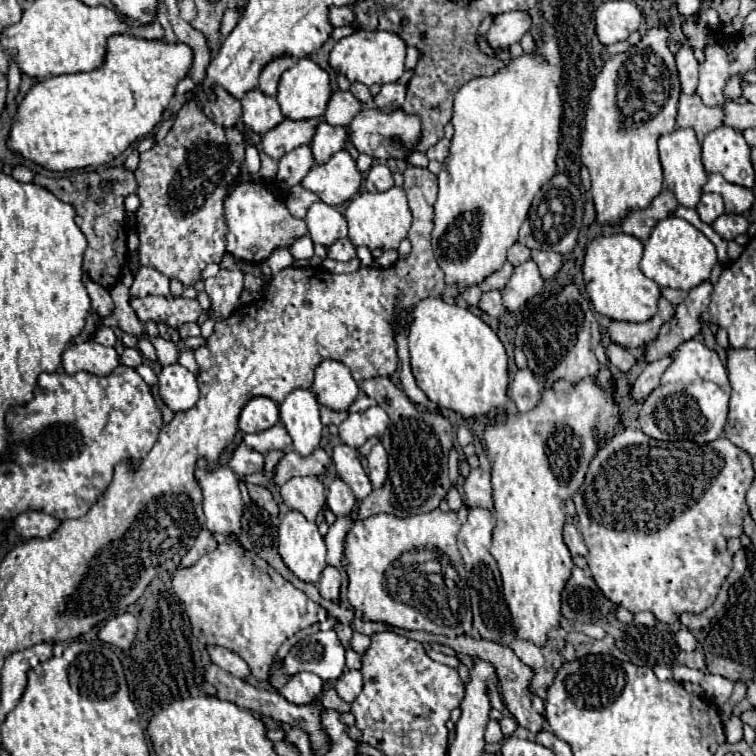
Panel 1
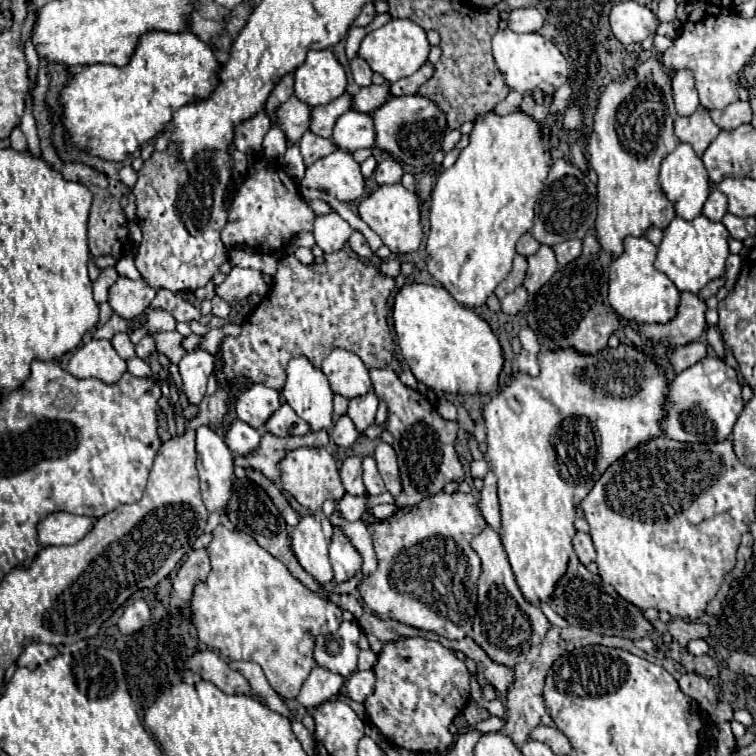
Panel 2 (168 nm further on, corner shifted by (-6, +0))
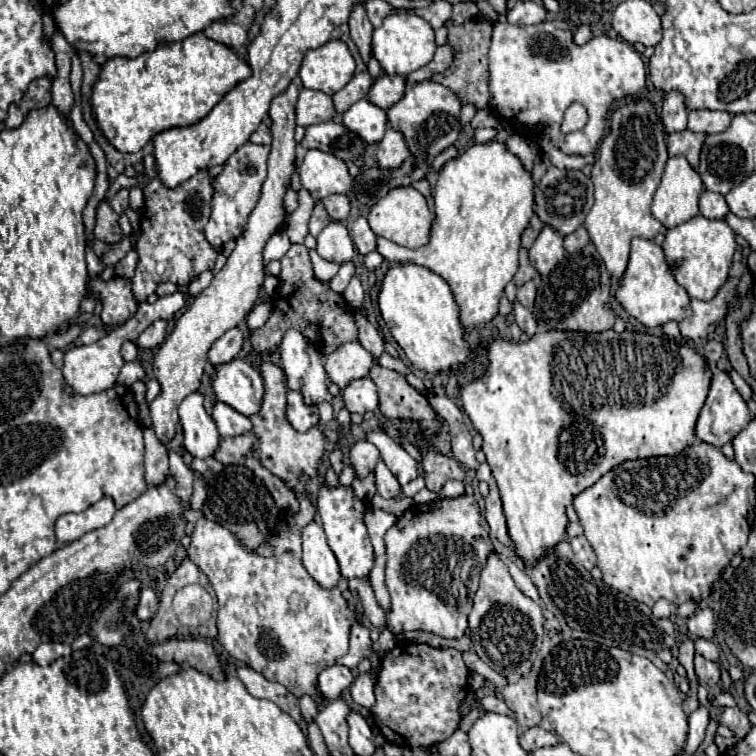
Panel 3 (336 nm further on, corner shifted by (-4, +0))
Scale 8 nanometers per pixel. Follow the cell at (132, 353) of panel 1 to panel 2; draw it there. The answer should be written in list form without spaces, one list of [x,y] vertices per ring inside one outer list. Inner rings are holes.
[[[152,334],[144,336],[144,338],[136,344],[136,356],[142,358],[142,360],[150,358],[150,354],[154,354],[154,352],[156,352],[156,344],[154,344],[154,336],[152,336]]]

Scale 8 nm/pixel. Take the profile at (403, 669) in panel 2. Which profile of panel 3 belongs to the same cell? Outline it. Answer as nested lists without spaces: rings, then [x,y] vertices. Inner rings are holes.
[[[398,642],[394,650],[382,656],[380,672],[376,680],[376,704],[370,708],[374,722],[380,724],[380,730],[388,742],[400,744],[400,746],[420,746],[420,748],[432,748],[446,738],[454,734],[460,722],[460,702],[466,698],[468,688],[468,668],[462,660],[462,652],[454,648],[432,648],[428,644],[416,644],[416,642]]]

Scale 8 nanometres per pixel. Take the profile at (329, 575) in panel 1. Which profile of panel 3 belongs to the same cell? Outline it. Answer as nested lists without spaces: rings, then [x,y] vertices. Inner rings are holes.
[[[322,484],[320,492],[318,492],[318,512],[320,518],[324,522],[324,532],[328,538],[328,546],[334,552],[338,564],[340,564],[340,572],[344,578],[360,578],[360,576],[368,576],[372,570],[372,562],[374,562],[374,554],[372,554],[372,544],[364,526],[364,510],[368,508],[366,502],[358,500],[352,494],[352,488],[326,488],[326,484]]]

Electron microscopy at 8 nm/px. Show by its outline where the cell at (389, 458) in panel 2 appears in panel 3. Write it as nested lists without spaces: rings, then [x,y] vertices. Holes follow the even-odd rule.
[[[370,432],[368,440],[380,450],[380,458],[390,468],[390,472],[396,476],[400,486],[406,486],[410,480],[414,480],[418,476],[416,460],[406,450],[402,450],[388,434]]]

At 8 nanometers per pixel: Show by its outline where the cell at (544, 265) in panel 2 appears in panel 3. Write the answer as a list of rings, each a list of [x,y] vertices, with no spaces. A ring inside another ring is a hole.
[[[544,226],[540,236],[528,250],[530,262],[540,276],[550,274],[550,270],[554,270],[554,266],[564,258],[562,240],[564,238],[556,230],[550,230],[550,226]]]

